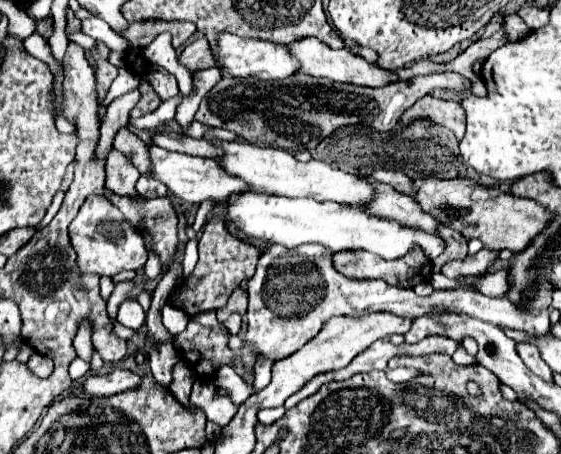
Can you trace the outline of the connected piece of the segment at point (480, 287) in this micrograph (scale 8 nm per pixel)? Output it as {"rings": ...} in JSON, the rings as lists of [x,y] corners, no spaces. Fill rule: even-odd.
{"rings":[[[502,268],[500,272],[494,272],[494,274],[484,274],[480,278],[474,278],[474,276],[466,276],[466,282],[472,284],[478,292],[486,294],[486,296],[504,296],[506,290],[508,290],[508,270]]]}

